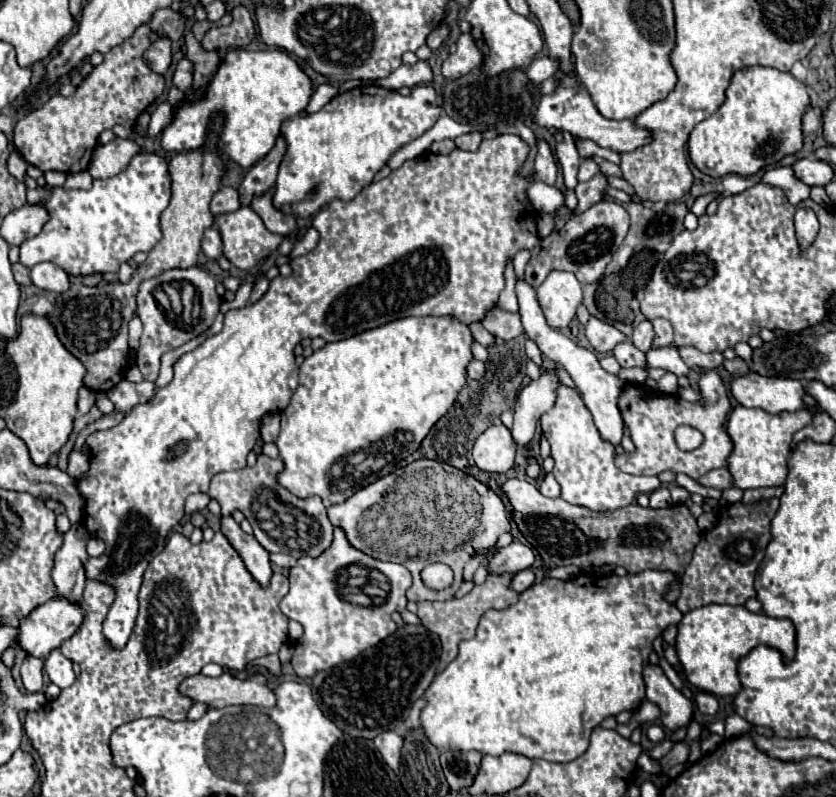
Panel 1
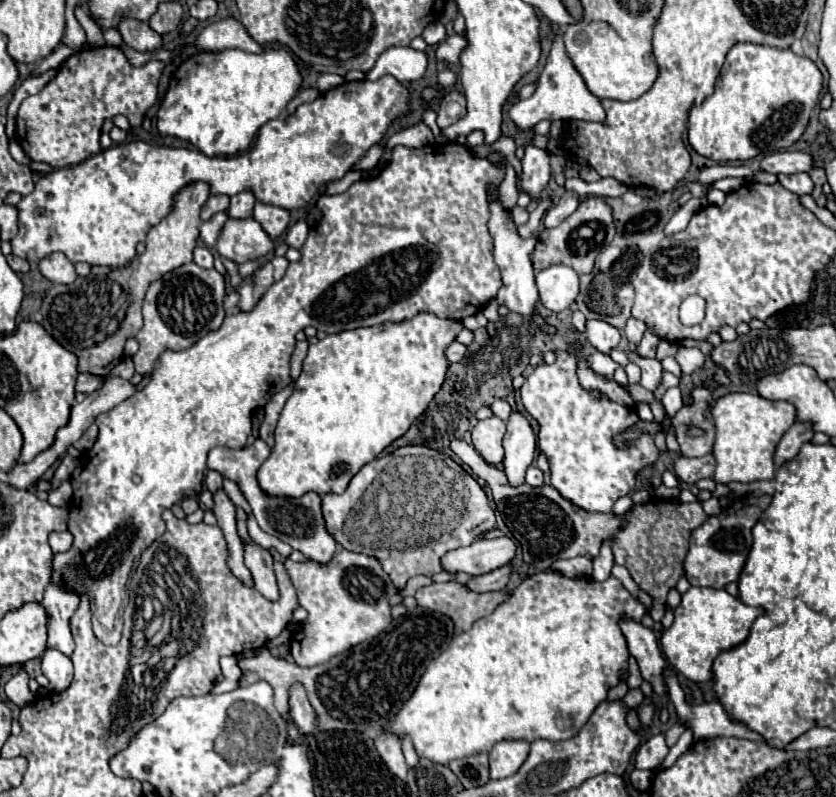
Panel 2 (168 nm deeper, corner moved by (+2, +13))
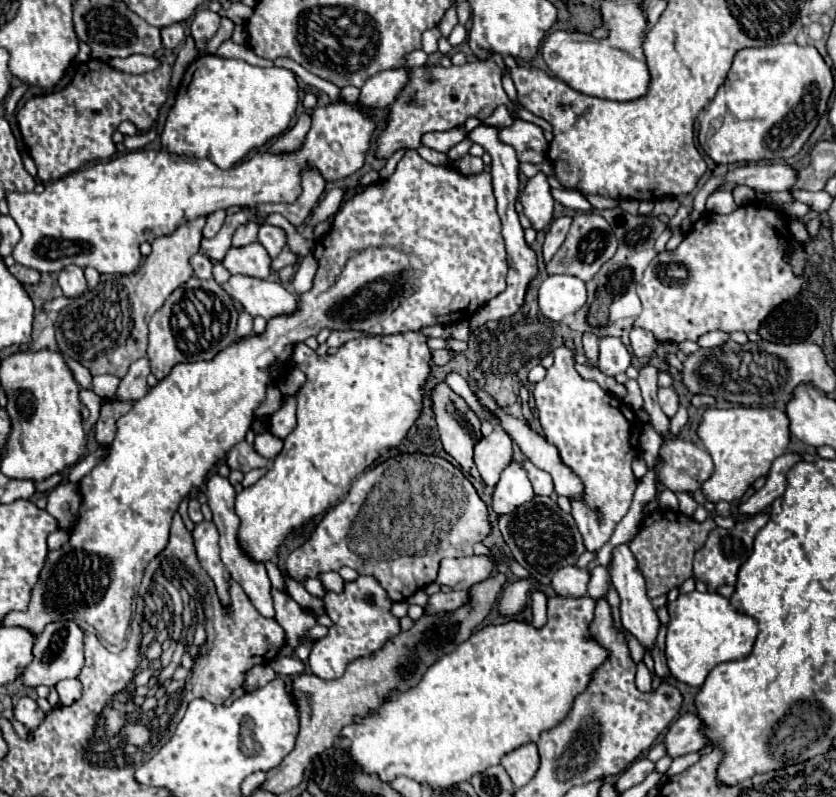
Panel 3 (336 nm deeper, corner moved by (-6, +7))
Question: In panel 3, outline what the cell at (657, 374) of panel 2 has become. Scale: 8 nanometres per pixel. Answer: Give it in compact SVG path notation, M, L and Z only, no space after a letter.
M668 386L668 388L658 388L658 400L660 400L660 406L662 406L664 414L666 414L668 418L672 418L672 416L676 414L678 406L680 406L676 390L674 390L672 386Z

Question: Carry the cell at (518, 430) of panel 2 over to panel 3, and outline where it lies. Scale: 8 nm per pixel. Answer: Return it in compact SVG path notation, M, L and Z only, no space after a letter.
M512 460L504 468L496 484L496 490L492 494L492 508L496 510L496 514L508 514L532 498L534 492L532 492L528 472L524 470L524 462Z

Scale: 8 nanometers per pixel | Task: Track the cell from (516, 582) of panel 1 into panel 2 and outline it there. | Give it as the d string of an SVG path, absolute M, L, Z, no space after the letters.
M502 566L488 574L474 576L472 580L466 582L466 586L468 586L468 590L474 590L478 594L494 592L494 590L504 590L504 586L508 584L508 578L510 578L510 566Z

